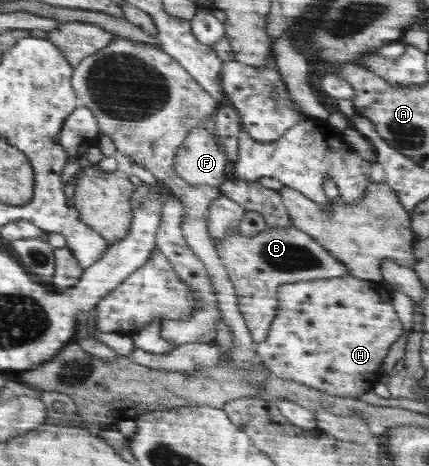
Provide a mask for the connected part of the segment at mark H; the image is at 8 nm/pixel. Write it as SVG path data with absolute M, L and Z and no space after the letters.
M349 274L346 277L290 282L289 286L285 286L285 290L281 290L281 314L276 314L277 322L272 322L268 337L263 342L256 342L255 349L258 360L277 378L283 378L283 380L289 380L289 382L303 383L303 386L309 386L309 388L313 388L317 392L323 392L327 396L333 396L333 398L359 398L359 396L369 393L377 384L382 383L379 372L381 365L384 364L384 358L391 352L392 345L404 334L403 325L397 317L392 302L392 293L381 282L355 278L349 276Z

